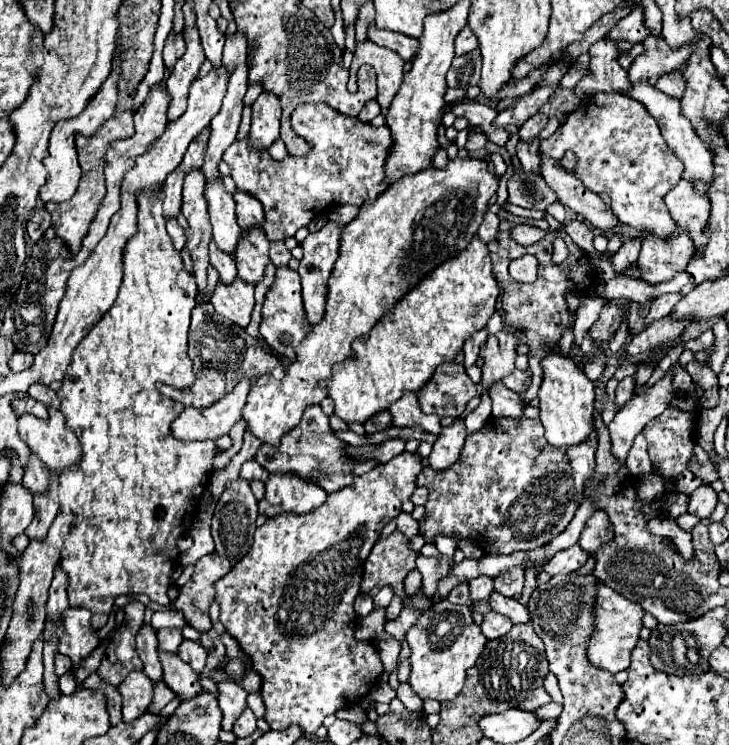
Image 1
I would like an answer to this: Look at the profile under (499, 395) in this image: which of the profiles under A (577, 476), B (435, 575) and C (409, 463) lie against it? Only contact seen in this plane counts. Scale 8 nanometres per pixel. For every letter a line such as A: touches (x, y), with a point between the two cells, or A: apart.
A: touches (507, 418)
B: apart
C: apart

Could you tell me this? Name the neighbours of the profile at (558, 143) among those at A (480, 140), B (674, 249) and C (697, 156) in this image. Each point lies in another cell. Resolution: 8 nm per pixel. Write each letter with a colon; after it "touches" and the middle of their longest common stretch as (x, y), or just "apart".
A: apart
B: touches (663, 238)
C: touches (659, 129)

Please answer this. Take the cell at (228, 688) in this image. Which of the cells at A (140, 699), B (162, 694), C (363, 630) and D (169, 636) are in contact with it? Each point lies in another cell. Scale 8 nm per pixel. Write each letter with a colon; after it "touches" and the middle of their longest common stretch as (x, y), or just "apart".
A: apart
B: apart
C: apart
D: apart

